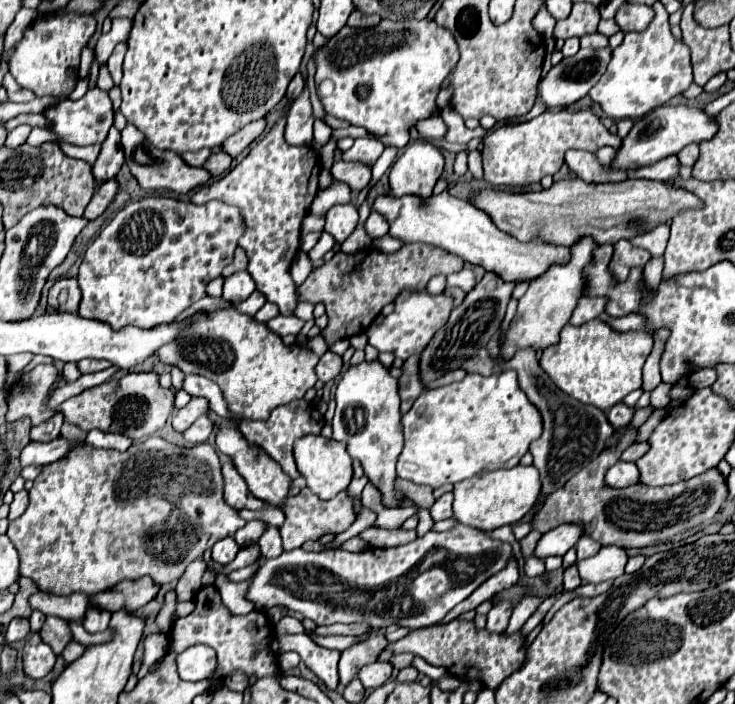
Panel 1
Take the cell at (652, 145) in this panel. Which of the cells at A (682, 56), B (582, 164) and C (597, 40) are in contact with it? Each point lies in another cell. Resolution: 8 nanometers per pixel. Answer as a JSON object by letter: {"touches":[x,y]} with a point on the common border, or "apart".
{"A":{"touches":[650,111]},"B":{"touches":[617,169]},"C":"apart"}

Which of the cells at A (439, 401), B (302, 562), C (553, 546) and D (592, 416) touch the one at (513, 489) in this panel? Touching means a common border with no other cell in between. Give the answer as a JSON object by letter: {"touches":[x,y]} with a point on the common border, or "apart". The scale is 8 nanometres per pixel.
{"A":{"touches":[486,471]},"B":{"touches":[471,526]},"C":"apart","D":{"touches":[540,479]}}

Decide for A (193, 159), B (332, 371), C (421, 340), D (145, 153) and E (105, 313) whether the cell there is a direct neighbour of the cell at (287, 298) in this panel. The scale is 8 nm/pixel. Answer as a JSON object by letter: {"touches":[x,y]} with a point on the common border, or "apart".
{"A":"apart","B":"apart","C":"apart","D":{"touches":[206,183]},"E":{"touches":[232,206]}}

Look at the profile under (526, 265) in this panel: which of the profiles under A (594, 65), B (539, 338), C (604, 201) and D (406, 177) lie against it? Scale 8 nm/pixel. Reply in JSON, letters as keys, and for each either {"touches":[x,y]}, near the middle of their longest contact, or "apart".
{"A":"apart","B":{"touches":[554,263]},"C":{"touches":[511,234]},"D":{"touches":[410,193]}}

